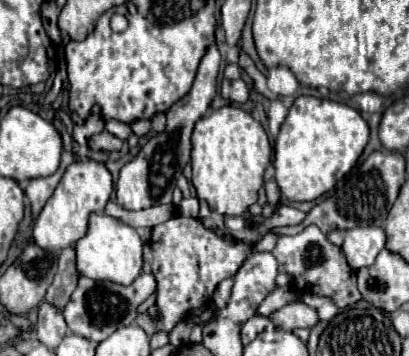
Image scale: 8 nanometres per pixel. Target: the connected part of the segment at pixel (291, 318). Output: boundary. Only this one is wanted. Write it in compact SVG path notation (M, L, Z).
M302 300L290 302L284 308L276 310L270 320L282 328L282 330L296 330L296 328L314 328L320 320L318 320L318 312L310 306L306 306Z

